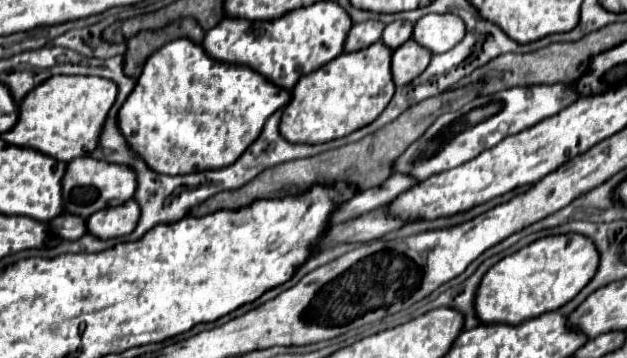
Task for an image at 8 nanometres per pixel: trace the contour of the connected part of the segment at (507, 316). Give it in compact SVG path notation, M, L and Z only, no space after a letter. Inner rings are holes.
M586 235L544 237L498 261L482 279L476 293L476 313L482 323L518 325L526 319L556 311L590 283L598 271L598 249Z

